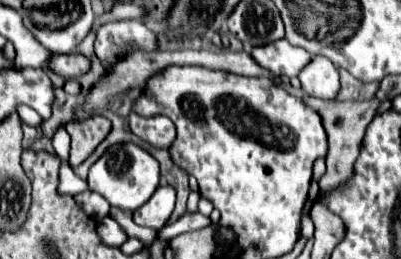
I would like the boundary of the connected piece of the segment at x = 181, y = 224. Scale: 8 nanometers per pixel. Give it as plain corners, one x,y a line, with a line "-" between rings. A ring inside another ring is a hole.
199,211
197,213
185,213
176,222
164,226
161,229
161,233
157,235
157,239
159,241
169,241
169,239
173,239
173,237
177,237
181,233
203,229
209,223
211,223
211,219
205,217
205,215
201,215

